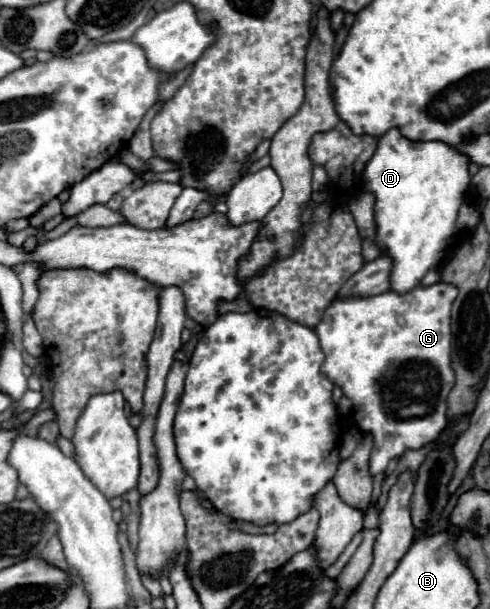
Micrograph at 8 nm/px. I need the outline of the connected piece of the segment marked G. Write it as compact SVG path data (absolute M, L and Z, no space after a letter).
M448 283L416 287L406 295L388 291L368 299L336 299L324 311L322 321L314 327L326 355L322 373L354 403L356 427L362 433L372 435L374 445L368 461L368 471L372 477L382 473L390 459L402 457L408 449L422 449L430 445L448 423L446 397L454 383L450 367L452 299L456 299L456 287Z

